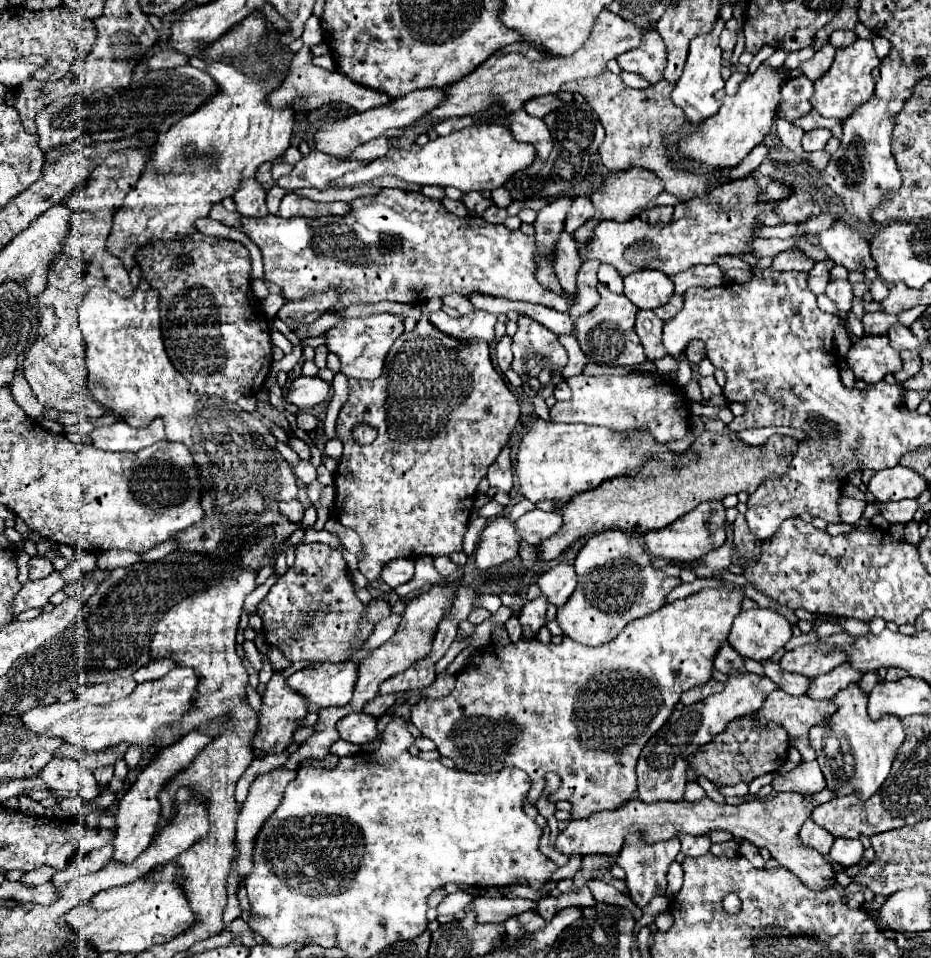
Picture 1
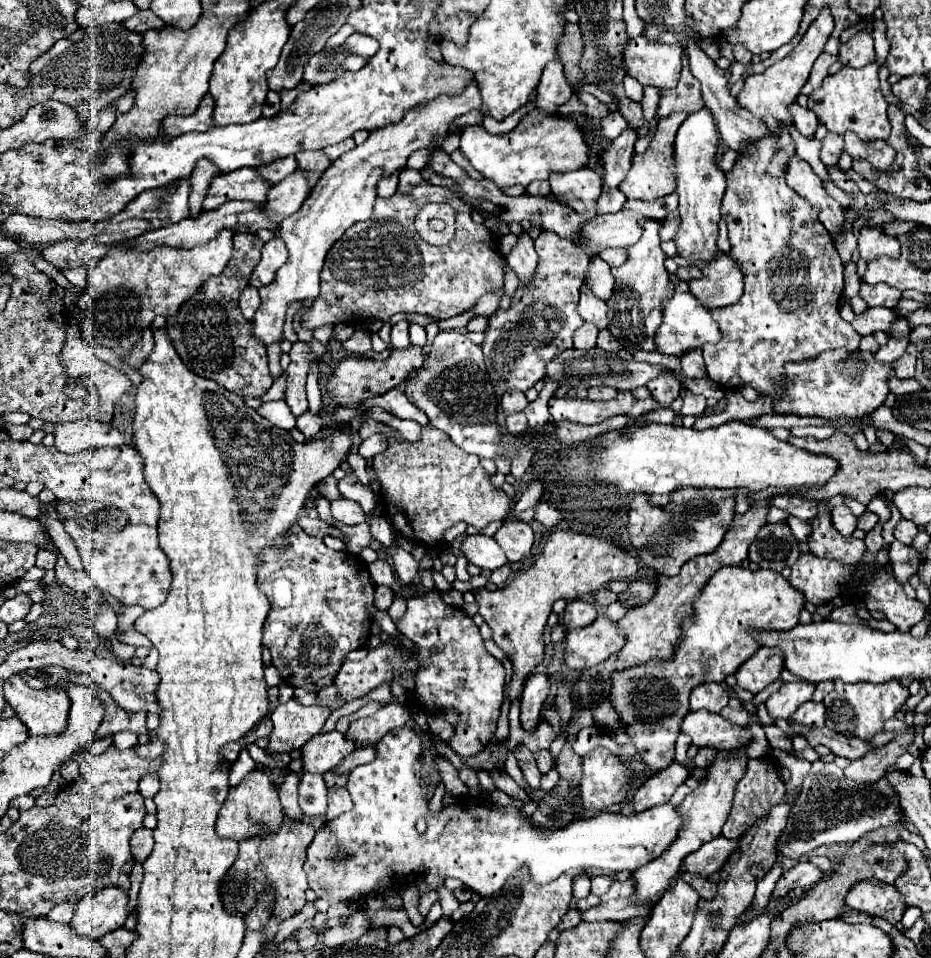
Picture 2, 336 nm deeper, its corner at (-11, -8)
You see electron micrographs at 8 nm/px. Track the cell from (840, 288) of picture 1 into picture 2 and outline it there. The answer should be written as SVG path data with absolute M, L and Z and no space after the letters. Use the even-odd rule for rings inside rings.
M865 281L861 283L859 295L869 307L889 307L889 309L895 307L897 301L901 299L901 291L885 285L869 285Z

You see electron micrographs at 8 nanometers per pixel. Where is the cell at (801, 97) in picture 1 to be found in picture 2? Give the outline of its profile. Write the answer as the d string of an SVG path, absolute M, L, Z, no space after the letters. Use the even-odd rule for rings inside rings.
M791 103L789 105L789 113L793 115L793 123L797 127L797 131L805 137L811 137L819 125L819 119L813 111L809 111L807 107L801 107L799 103Z

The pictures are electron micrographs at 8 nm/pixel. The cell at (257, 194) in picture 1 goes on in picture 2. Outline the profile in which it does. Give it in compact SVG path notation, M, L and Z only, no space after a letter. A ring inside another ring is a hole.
M275 233L275 237L271 241L267 241L261 249L261 261L257 263L257 267L253 269L251 277L249 277L249 285L253 287L263 287L265 283L273 281L275 271L287 261L287 247L285 241L279 233Z

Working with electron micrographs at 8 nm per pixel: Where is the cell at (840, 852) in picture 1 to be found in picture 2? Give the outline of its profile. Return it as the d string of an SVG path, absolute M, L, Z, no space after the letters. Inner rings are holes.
M797 863L793 869L789 869L781 875L781 879L775 885L773 897L783 897L789 891L793 891L795 887L811 887L811 885L819 883L823 877L825 877L825 873L817 865Z

